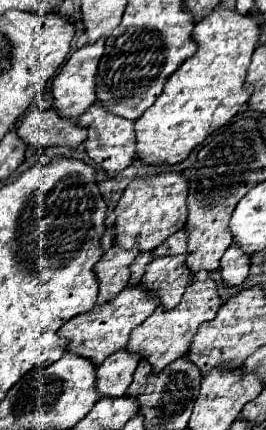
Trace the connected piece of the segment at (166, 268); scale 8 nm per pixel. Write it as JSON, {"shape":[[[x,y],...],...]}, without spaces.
{"shape":[[[186,254],[156,258],[148,264],[140,280],[140,288],[158,294],[164,310],[176,308],[176,304],[180,304],[182,300],[186,286],[192,282],[192,274],[188,274],[184,266],[184,258]]]}

